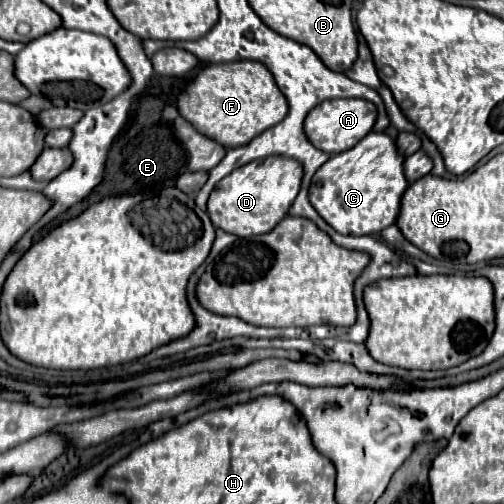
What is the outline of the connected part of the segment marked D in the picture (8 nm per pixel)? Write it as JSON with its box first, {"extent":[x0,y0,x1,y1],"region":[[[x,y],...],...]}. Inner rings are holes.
{"extent":[207,155,303,237],"region":[[[279,155],[247,163],[217,183],[207,199],[209,219],[217,229],[237,237],[263,235],[287,215],[291,203],[299,193],[301,177],[303,167],[297,161]]]}

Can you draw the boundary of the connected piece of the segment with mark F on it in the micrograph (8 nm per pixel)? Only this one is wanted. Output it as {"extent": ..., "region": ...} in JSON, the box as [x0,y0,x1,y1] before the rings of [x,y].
{"extent":[175,61,289,147],"region":[[[237,61],[207,65],[187,85],[175,103],[179,115],[187,119],[201,135],[217,141],[223,147],[239,147],[249,143],[265,129],[285,119],[289,107],[287,99],[275,85],[271,73],[263,63]]]}

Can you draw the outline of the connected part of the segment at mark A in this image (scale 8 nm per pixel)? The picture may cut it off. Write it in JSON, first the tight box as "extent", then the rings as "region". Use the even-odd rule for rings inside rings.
{"extent":[303,99,377,155],"region":[[[327,99],[323,103],[319,103],[307,117],[303,123],[303,131],[307,135],[307,139],[321,151],[335,155],[341,151],[347,151],[349,147],[353,147],[357,141],[361,141],[373,127],[377,117],[377,109],[373,103],[365,101],[365,99]]]}

